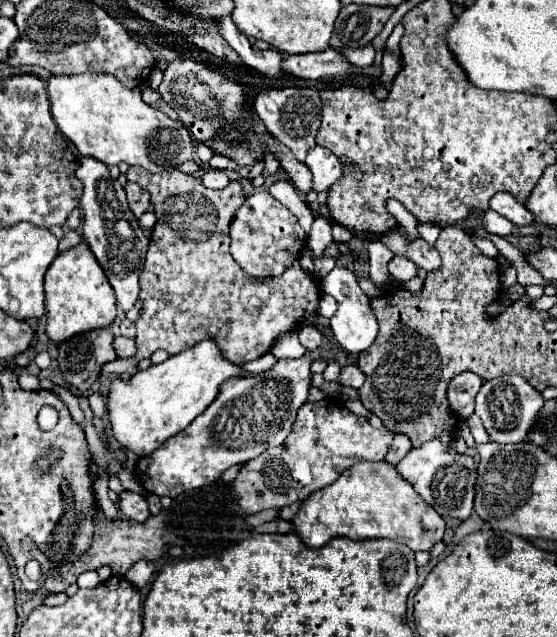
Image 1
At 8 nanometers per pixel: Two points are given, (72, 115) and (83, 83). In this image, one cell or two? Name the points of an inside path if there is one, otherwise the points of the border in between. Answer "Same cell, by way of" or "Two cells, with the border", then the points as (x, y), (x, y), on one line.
Same cell, by way of (71, 95)

